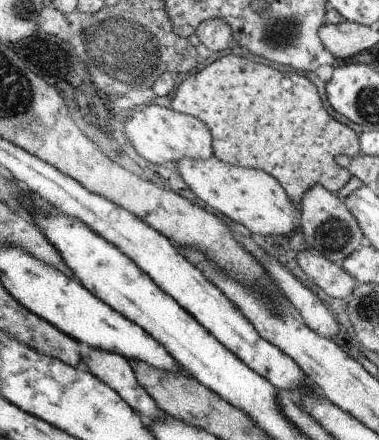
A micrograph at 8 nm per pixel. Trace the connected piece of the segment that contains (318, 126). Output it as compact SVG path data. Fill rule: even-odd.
M242 56L218 58L210 66L188 76L174 94L172 110L194 116L208 126L212 134L213 155L221 162L259 169L274 176L297 209L301 206L304 192L314 184L322 184L323 188L336 194L351 178L350 172L338 166L336 158L340 155L360 155L358 134L326 112L317 87L306 76L296 72L280 72L272 66L252 62Z

